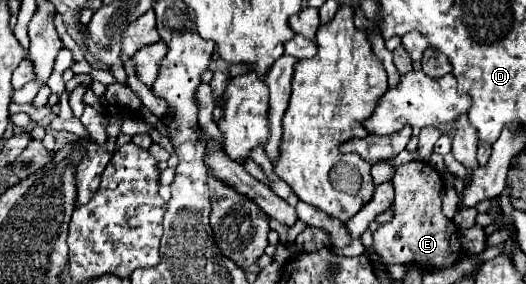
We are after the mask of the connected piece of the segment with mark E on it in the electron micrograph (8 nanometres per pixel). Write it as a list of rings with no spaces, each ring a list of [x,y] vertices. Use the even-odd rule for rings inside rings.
[[[408,161],[394,169],[394,177],[390,179],[394,187],[394,203],[392,203],[392,219],[388,223],[378,225],[374,233],[374,251],[382,257],[382,263],[402,263],[402,265],[426,265],[426,267],[446,267],[456,263],[462,257],[460,251],[460,239],[456,227],[452,227],[452,221],[444,217],[440,207],[440,197],[444,189],[444,181],[438,171],[434,171],[424,161]]]

